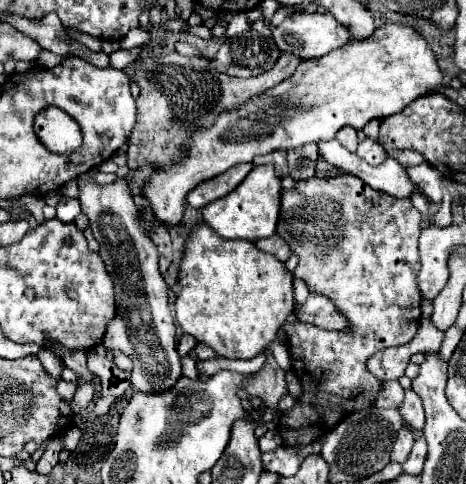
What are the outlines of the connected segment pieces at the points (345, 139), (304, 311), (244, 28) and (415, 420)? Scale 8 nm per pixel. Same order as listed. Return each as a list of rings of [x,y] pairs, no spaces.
[[[344,126],[344,128],[340,128],[340,132],[336,134],[336,140],[338,140],[344,148],[348,148],[350,152],[356,152],[358,142],[360,142],[360,134],[358,134],[352,126]]]
[[[310,294],[304,304],[296,304],[296,318],[326,330],[348,330],[350,324],[336,310],[336,306],[320,294]]]
[[[244,12],[236,13],[234,17],[230,20],[230,24],[227,25],[227,29],[224,36],[228,39],[248,32],[250,26],[247,22],[246,17],[247,15]]]
[[[406,390],[404,402],[400,406],[400,414],[404,418],[404,422],[414,430],[420,432],[425,425],[425,412],[422,402],[412,390]]]

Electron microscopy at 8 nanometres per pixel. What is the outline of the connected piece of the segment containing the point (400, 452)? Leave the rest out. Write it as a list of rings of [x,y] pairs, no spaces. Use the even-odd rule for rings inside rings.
[[[402,428],[402,430],[398,432],[396,442],[394,442],[390,462],[404,464],[404,460],[408,458],[408,454],[410,454],[410,450],[412,450],[412,444],[414,444],[414,434],[412,434],[412,430],[410,430],[410,428]]]

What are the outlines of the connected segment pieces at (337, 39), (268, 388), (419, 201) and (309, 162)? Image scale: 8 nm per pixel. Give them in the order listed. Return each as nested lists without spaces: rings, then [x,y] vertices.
[[[316,12],[316,14],[294,14],[294,16],[286,18],[280,26],[276,26],[272,30],[272,38],[282,52],[290,52],[302,60],[308,60],[308,58],[324,56],[324,54],[348,44],[348,40],[352,36],[348,36],[348,28],[344,28],[344,24],[340,24],[330,12],[326,12],[326,14]]]
[[[272,354],[266,358],[266,366],[246,382],[246,390],[250,392],[250,396],[264,400],[266,408],[278,408],[280,398],[288,394],[288,386],[286,372],[276,364]]]
[[[412,196],[410,200],[418,208],[418,212],[422,214],[422,226],[426,228],[430,224],[428,222],[428,216],[430,216],[430,202],[428,202],[428,198],[424,198],[424,196]]]
[[[304,144],[302,148],[288,150],[288,166],[290,166],[290,176],[294,180],[306,180],[314,176],[318,160],[318,146],[316,144]]]

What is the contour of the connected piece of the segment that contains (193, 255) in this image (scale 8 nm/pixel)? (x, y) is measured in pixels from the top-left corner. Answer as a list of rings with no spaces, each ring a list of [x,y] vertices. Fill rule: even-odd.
[[[204,222],[196,224],[188,236],[180,264],[180,284],[182,290],[176,298],[178,324],[186,334],[192,334],[198,342],[210,346],[224,358],[254,358],[274,342],[276,332],[294,314],[292,272],[286,270],[284,262],[276,260],[272,254],[260,252],[248,240],[226,240]]]

